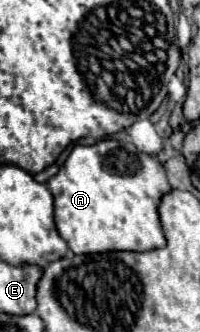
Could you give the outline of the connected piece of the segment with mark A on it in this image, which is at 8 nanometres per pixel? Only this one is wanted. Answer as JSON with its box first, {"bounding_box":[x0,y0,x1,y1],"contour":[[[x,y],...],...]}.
{"bounding_box":[49,139,173,255],"contour":[[[103,139],[95,145],[77,145],[67,157],[59,173],[49,181],[49,189],[55,197],[55,223],[59,235],[67,241],[75,255],[107,253],[107,251],[149,251],[167,245],[167,239],[159,221],[159,203],[173,187],[165,175],[165,167],[151,155],[137,151],[127,141]]]}

